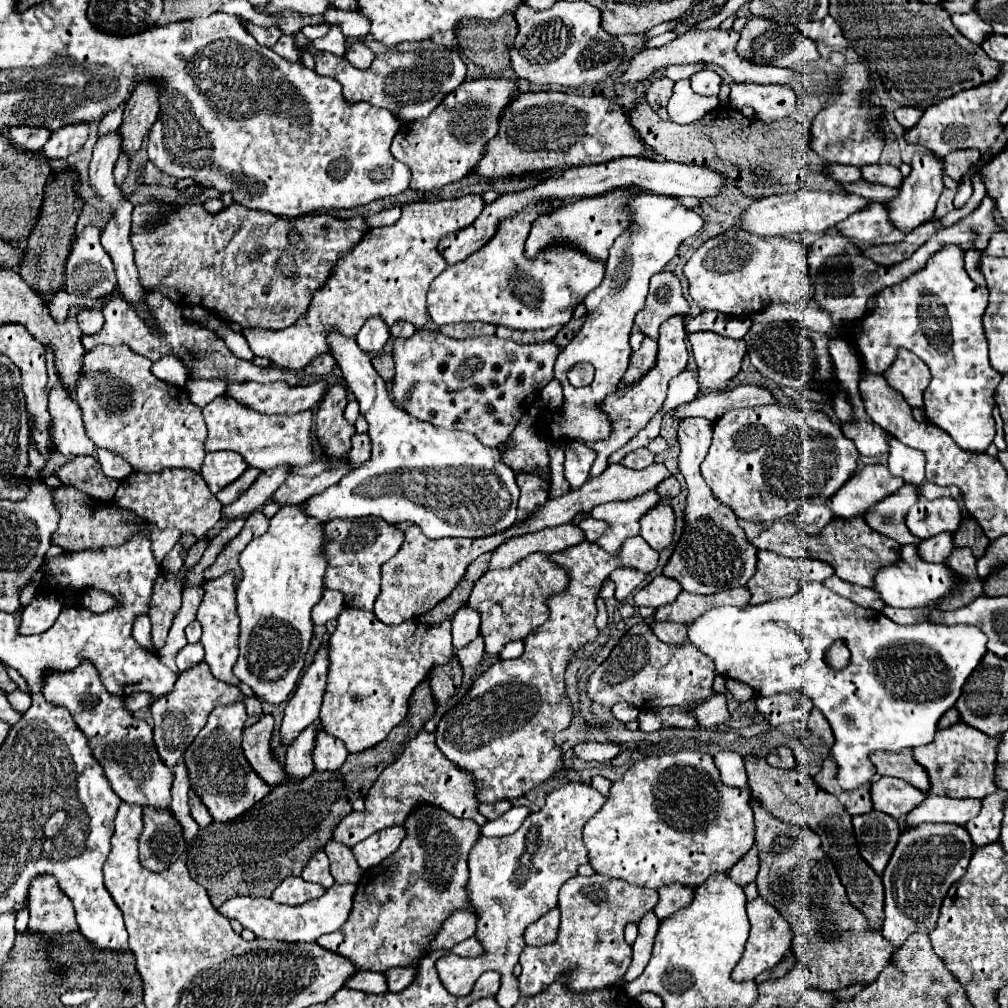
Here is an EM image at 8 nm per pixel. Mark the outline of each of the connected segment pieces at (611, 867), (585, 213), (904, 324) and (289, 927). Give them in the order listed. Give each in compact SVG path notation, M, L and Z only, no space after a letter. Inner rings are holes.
M676 752L676 754L664 754L664 756L650 756L642 762L636 762L628 768L628 772L624 774L624 778L616 784L612 784L610 790L610 798L606 800L606 804L600 808L600 812L590 818L584 826L582 832L582 840L588 848L588 858L590 858L590 866L596 870L596 874L608 876L608 878L620 878L628 884L634 886L646 886L658 890L662 886L670 886L670 884L682 884L682 886L690 886L690 888L698 888L702 886L712 874L728 874L730 868L736 864L736 860L740 860L744 854L748 854L748 850L754 846L754 810L750 806L750 788L728 788L722 780L720 780L720 772L714 764L714 758L710 754L702 754L702 752Z
M632 186L632 188L614 188L612 192L600 194L600 196L588 196L588 198L578 198L572 202L566 202L558 208L552 208L550 212L538 216L532 222L530 228L530 236L524 244L524 256L528 260L534 260L540 252L554 248L554 246L572 246L580 252L584 252L586 256L590 256L596 262L606 264L608 260L608 250L614 244L614 240L620 234L630 234L634 228L634 216L630 212L628 200L632 200L634 196L644 194L644 190L640 186Z
M944 246L920 272L884 288L878 294L876 310L850 326L868 372L882 374L896 358L898 346L906 346L928 364L932 370L932 380L924 390L928 422L948 432L962 450L974 454L986 454L994 442L994 393L1002 378L988 360L988 342L982 326L987 306L988 289L976 286L968 278L962 252L956 246Z
M334 884L320 898L314 898L300 906L282 906L282 904L276 904L272 898L238 898L236 896L224 902L218 910L224 912L228 918L236 918L244 928L252 930L258 938L268 938L268 940L274 938L274 940L289 943L315 942L328 930L338 930L346 922L356 887L355 884Z

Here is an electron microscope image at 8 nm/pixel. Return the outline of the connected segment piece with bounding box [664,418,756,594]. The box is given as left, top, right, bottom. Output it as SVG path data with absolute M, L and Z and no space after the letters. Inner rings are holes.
M686 418L678 428L680 442L680 472L686 480L688 498L684 510L684 532L664 566L664 576L674 578L686 592L692 594L716 594L746 586L756 572L756 548L748 542L744 530L738 526L738 516L732 508L716 500L700 476L700 464L710 448L712 422L706 418Z

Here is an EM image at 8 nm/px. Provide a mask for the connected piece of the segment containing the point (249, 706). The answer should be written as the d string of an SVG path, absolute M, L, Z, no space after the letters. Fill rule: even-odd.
M252 696L252 698L246 698L246 700L244 700L244 706L246 706L246 710L248 710L246 726L252 726L252 724L262 716L262 702L256 700L256 696Z

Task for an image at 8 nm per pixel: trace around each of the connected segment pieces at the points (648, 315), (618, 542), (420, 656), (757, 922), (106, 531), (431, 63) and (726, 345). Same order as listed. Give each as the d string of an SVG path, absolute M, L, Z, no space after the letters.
M672 272L654 274L650 280L650 292L646 306L636 314L636 326L642 334L658 340L658 322L668 320L674 314L686 314L688 302L682 294L680 282Z
M652 490L652 492L646 492L644 496L632 498L628 502L598 504L596 508L592 508L592 512L590 512L592 518L600 518L600 520L606 520L610 524L610 530L596 544L602 546L612 556L620 554L624 540L638 534L640 516L644 512L648 512L650 508L654 508L658 502L660 502L660 496L658 496L658 492Z
M346 606L338 616L336 632L330 636L330 670L328 670L328 686L324 694L324 702L320 708L322 730L340 738L350 752L362 752L378 742L382 742L394 726L398 726L408 714L408 698L414 688L424 682L432 668L448 664L454 656L452 648L452 622L444 620L438 626L428 626L422 622L402 622L398 626L390 626L380 622L374 612Z
M758 896L754 902L746 904L746 910L748 910L752 930L750 930L750 938L748 938L748 944L746 944L746 952L744 952L742 960L738 962L738 966L732 972L732 978L736 982L754 980L760 972L772 970L784 958L788 948L792 946L792 930L790 930L790 926L780 918L776 908L772 908L766 900L762 900Z
M62 484L56 490L56 504L60 508L60 524L58 530L52 534L54 544L62 546L64 552L78 552L84 548L104 548L104 546L116 546L136 532L136 528L128 528L124 520L140 520L132 512L124 512L114 506L114 502L92 500L90 496L84 496L72 486Z
M422 50L406 54L386 54L376 56L372 68L358 70L346 62L344 56L334 56L328 52L316 54L316 72L320 76L330 76L342 84L344 98L348 102L368 102L378 108L390 110L402 122L414 122L430 116L430 112L466 80L466 64L458 52L448 50Z
M716 332L690 334L692 354L700 370L700 392L724 388L728 380L740 370L742 356L746 354L744 340L724 338Z

